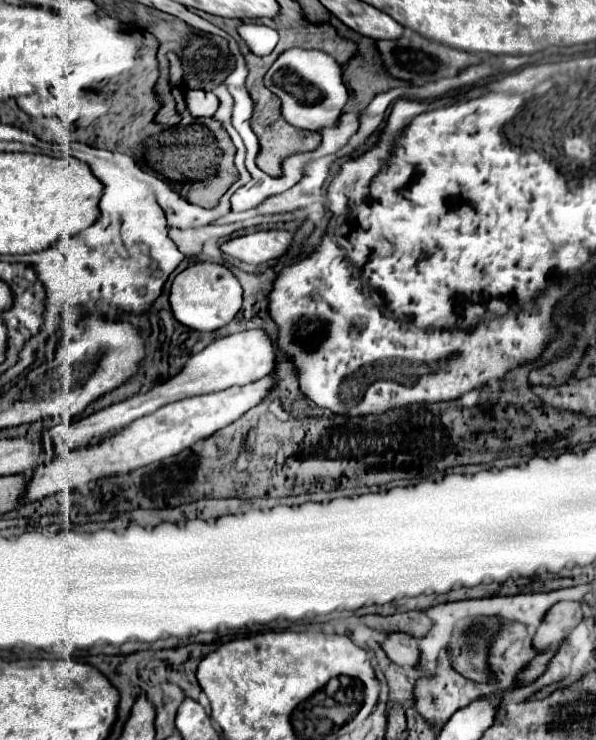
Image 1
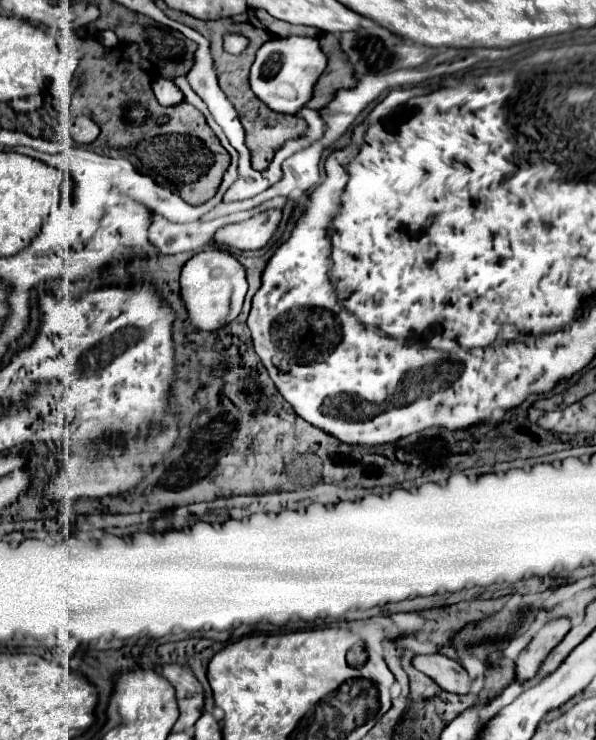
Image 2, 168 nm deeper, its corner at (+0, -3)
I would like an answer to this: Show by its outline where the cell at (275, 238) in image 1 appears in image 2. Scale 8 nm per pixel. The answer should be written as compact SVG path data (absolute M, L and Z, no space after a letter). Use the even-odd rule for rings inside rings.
M268 209L252 215L246 221L228 223L214 233L214 241L224 243L228 247L236 247L240 251L262 249L268 245L268 241L276 233L280 217L282 217L280 209Z

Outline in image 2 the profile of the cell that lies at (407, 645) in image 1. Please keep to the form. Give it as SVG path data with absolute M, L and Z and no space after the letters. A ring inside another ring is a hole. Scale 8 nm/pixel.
M418 655L414 657L414 665L428 677L432 677L436 683L440 683L440 687L456 695L470 693L470 687L474 683L470 675L466 679L466 669L446 655Z

